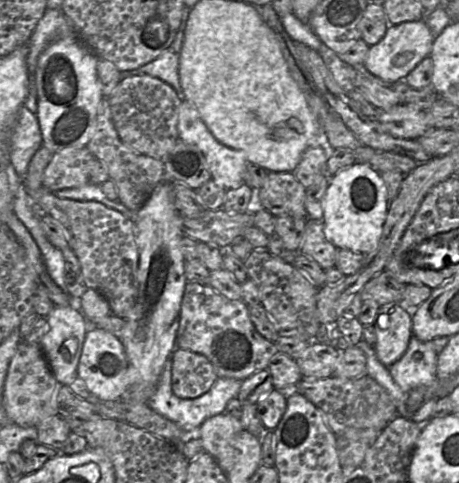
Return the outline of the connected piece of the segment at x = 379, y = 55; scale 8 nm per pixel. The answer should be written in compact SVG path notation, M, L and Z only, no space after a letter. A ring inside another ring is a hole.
M424 19L389 25L380 42L369 47L365 60L366 69L375 77L393 83L405 77L427 56L430 55L435 37Z

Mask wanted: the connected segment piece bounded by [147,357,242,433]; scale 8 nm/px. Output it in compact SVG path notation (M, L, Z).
M169 357L164 364L155 391L147 404L155 412L175 422L187 433L195 433L207 418L224 413L229 400L238 396L242 382L234 378L218 377L207 393L193 399L182 399L173 393L171 377L172 359Z

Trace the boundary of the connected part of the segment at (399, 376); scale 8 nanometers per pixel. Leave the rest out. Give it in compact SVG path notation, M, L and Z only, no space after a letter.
M412 335L404 355L387 368L402 391L408 393L416 387L437 388L437 363L432 340L423 342Z

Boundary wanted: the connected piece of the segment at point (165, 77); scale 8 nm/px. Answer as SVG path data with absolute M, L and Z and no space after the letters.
M170 49L163 51L153 61L133 70L121 71L121 80L129 76L150 75L169 84L178 95L182 96L179 81L179 55Z

